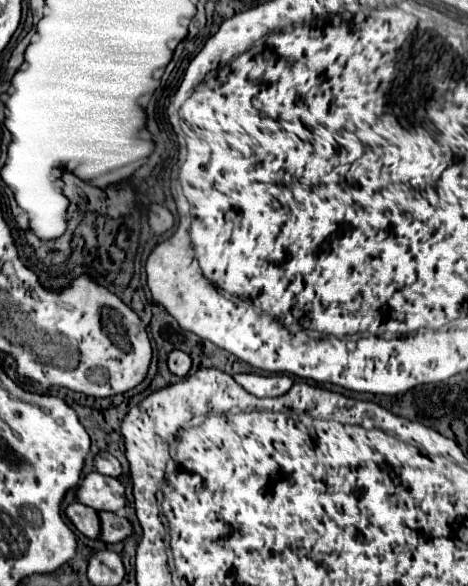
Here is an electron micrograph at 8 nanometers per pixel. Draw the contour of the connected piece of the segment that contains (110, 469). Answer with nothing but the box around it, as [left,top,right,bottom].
[94,451,122,477]

